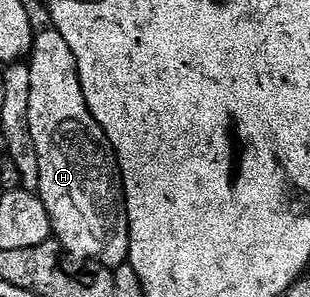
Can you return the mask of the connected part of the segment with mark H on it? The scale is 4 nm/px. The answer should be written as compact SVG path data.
M52 27L39 32L28 57L32 75L32 92L28 99L28 127L32 131L32 143L36 143L36 155L40 155L40 183L37 194L48 207L53 236L71 258L83 262L94 261L114 271L130 260L130 220L126 210L126 192L122 186L122 172L114 156L114 144L104 135L100 123L88 111L84 91L78 74L76 55L72 47Z

